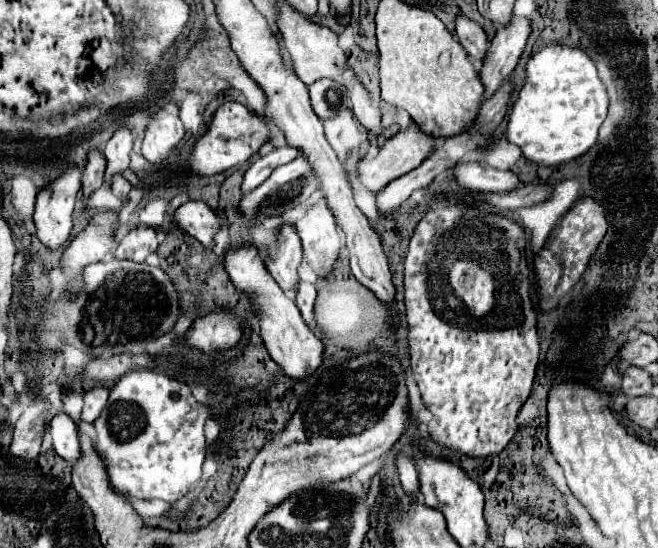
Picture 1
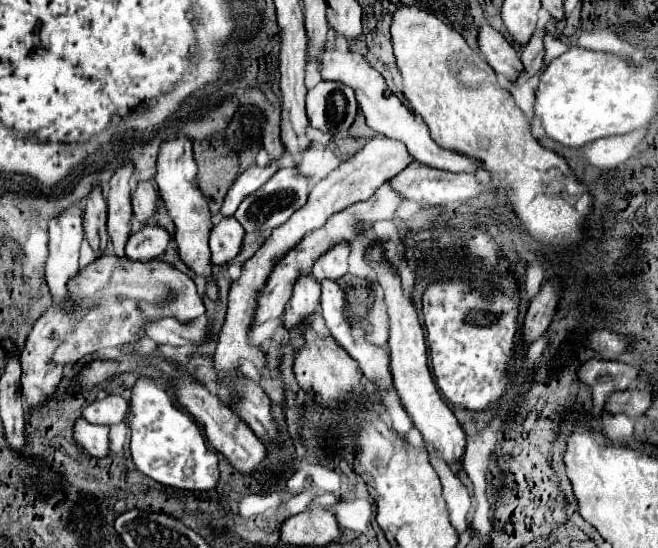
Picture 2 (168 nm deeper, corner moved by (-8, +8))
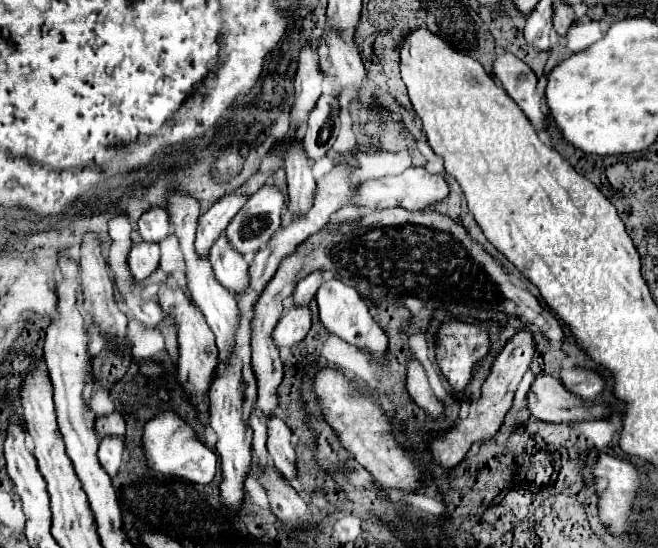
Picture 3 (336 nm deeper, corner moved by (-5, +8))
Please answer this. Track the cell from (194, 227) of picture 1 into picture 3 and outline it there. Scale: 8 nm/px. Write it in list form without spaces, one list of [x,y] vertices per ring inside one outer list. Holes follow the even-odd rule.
[[[222,235],[216,245],[210,249],[208,261],[212,265],[214,277],[216,281],[226,287],[232,293],[244,293],[244,289],[248,289],[248,263],[244,261],[244,257],[240,253],[236,253],[226,237]]]

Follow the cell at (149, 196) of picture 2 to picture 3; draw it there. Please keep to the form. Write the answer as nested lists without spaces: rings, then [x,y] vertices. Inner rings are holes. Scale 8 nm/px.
[[[158,207],[146,211],[138,219],[138,229],[140,229],[142,239],[148,243],[160,243],[172,235],[168,213],[164,209],[158,209]]]

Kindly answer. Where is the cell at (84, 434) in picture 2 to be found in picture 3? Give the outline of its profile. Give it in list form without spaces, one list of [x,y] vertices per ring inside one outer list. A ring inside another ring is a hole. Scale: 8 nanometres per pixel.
[[[104,437],[100,441],[98,449],[100,465],[106,469],[106,473],[110,473],[110,477],[118,473],[122,465],[122,453],[124,453],[124,441],[120,437]]]

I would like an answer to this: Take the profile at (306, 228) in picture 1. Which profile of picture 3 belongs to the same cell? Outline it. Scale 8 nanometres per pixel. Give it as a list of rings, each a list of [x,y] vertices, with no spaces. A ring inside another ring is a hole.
[[[314,271],[310,273],[304,281],[300,281],[292,293],[292,303],[294,305],[310,305],[310,301],[314,299],[318,287],[322,285],[322,273]]]

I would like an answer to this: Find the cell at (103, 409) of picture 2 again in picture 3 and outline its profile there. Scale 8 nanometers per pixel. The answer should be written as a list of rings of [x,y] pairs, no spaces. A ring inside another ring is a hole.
[[[114,411],[112,415],[106,415],[106,417],[98,417],[96,423],[94,423],[94,429],[96,429],[96,435],[102,439],[102,437],[122,437],[124,435],[124,429],[126,429],[126,423],[124,423],[124,417],[120,411]]]

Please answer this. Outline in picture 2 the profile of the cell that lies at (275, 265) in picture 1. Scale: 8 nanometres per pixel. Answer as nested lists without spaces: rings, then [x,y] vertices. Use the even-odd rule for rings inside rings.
[[[299,275],[295,285],[293,285],[293,295],[291,295],[291,307],[285,311],[285,327],[293,329],[301,325],[311,313],[317,311],[319,307],[319,283],[311,275]]]

